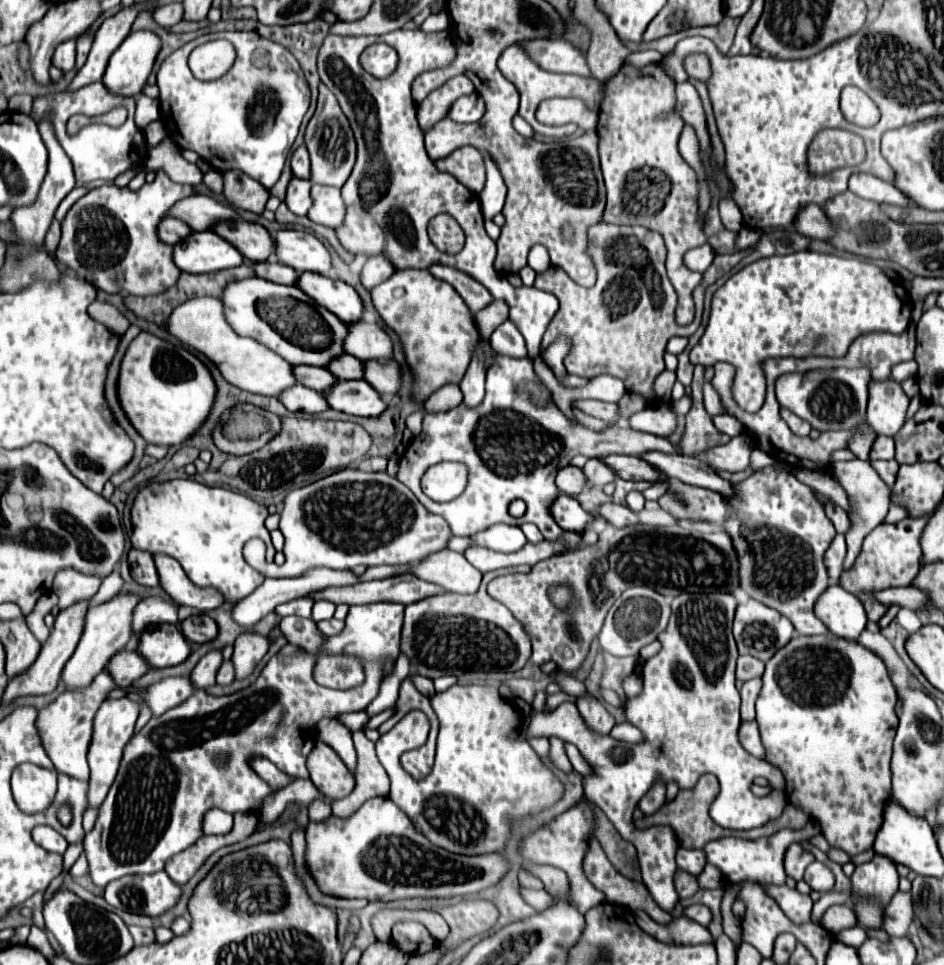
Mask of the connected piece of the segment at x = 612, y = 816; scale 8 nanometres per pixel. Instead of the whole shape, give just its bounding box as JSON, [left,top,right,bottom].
[526,593,784,911]

